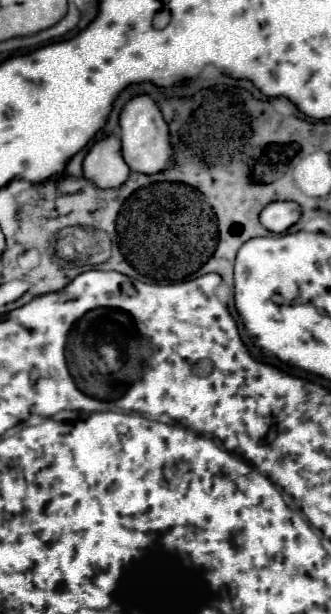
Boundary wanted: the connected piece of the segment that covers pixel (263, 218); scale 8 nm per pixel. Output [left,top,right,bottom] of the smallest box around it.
[260,201,300,233]

